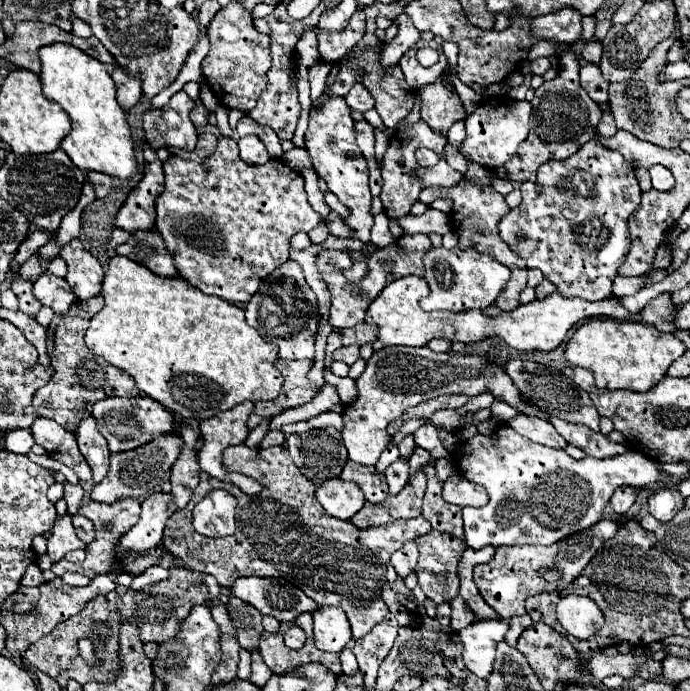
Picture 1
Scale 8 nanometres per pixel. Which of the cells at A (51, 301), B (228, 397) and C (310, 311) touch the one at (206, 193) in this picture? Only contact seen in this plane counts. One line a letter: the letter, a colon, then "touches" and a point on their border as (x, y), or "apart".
A: apart
B: touches (207, 293)
C: touches (265, 280)

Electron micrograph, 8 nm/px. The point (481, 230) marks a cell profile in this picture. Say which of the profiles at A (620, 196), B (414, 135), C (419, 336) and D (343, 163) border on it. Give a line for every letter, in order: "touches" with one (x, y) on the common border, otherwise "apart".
A: touches (507, 243)
B: touches (438, 186)
C: touches (510, 310)
D: apart

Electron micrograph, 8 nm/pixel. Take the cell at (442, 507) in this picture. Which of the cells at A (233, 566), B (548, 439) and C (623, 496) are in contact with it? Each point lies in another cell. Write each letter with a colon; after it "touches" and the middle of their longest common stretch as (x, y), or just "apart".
A: touches (426, 520)
B: apart
C: apart

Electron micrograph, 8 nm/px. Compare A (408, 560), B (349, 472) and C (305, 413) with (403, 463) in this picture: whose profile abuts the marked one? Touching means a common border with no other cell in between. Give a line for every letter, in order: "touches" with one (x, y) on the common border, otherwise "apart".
A: apart
B: touches (387, 484)
C: apart

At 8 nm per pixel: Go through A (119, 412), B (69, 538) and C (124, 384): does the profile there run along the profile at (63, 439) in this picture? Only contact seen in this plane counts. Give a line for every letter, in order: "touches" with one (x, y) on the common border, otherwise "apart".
A: apart
B: apart
C: touches (57, 423)

